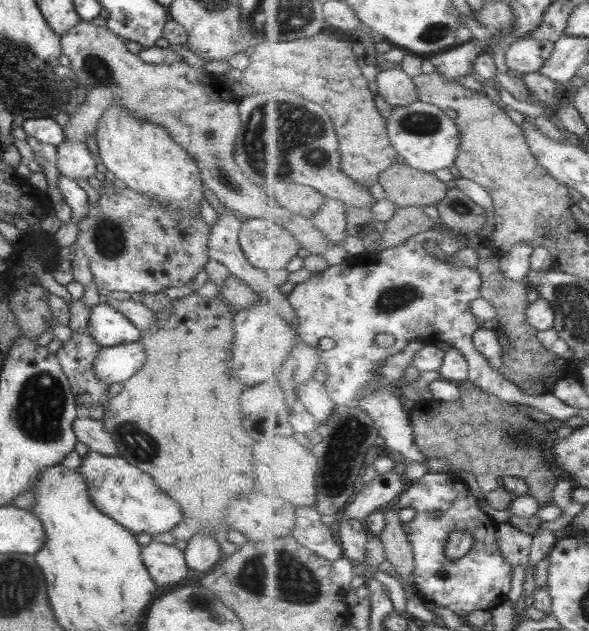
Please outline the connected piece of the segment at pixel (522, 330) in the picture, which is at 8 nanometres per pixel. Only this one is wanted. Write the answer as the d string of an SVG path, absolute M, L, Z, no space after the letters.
M479 248L479 263L476 269L480 271L483 278L480 296L488 301L496 309L499 316L498 325L506 336L508 336L510 351L502 351L502 368L499 370L507 380L514 382L524 392L533 396L543 396L551 393L562 378L565 378L572 372L571 361L546 349L538 339L538 330L528 321L526 312L531 305L527 300L527 282L515 282L509 278L500 267L501 256L495 255L489 248Z

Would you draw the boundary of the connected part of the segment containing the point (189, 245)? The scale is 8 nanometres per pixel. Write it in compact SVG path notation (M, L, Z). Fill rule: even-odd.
M100 186L98 192L99 198L95 202L86 202L86 209L84 215L76 222L76 235L73 244L76 247L81 248L83 254L87 258L88 267L92 273L92 285L98 290L105 292L139 292L139 294L147 294L148 292L161 292L164 288L177 288L187 284L192 278L204 268L204 264L208 262L207 249L208 249L208 236L210 235L210 226L203 222L203 219L197 215L186 215L181 211L169 212L163 208L154 207L146 197L138 194L130 188L119 189L116 187L104 187Z

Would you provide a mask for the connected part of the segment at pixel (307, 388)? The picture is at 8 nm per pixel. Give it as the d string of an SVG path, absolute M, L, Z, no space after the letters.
M309 379L297 387L297 394L318 423L324 423L332 417L337 404L330 398L324 383Z

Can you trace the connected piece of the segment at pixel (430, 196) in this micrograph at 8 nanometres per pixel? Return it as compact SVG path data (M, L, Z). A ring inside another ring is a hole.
M396 163L380 174L379 185L398 207L439 204L450 189L434 173Z

